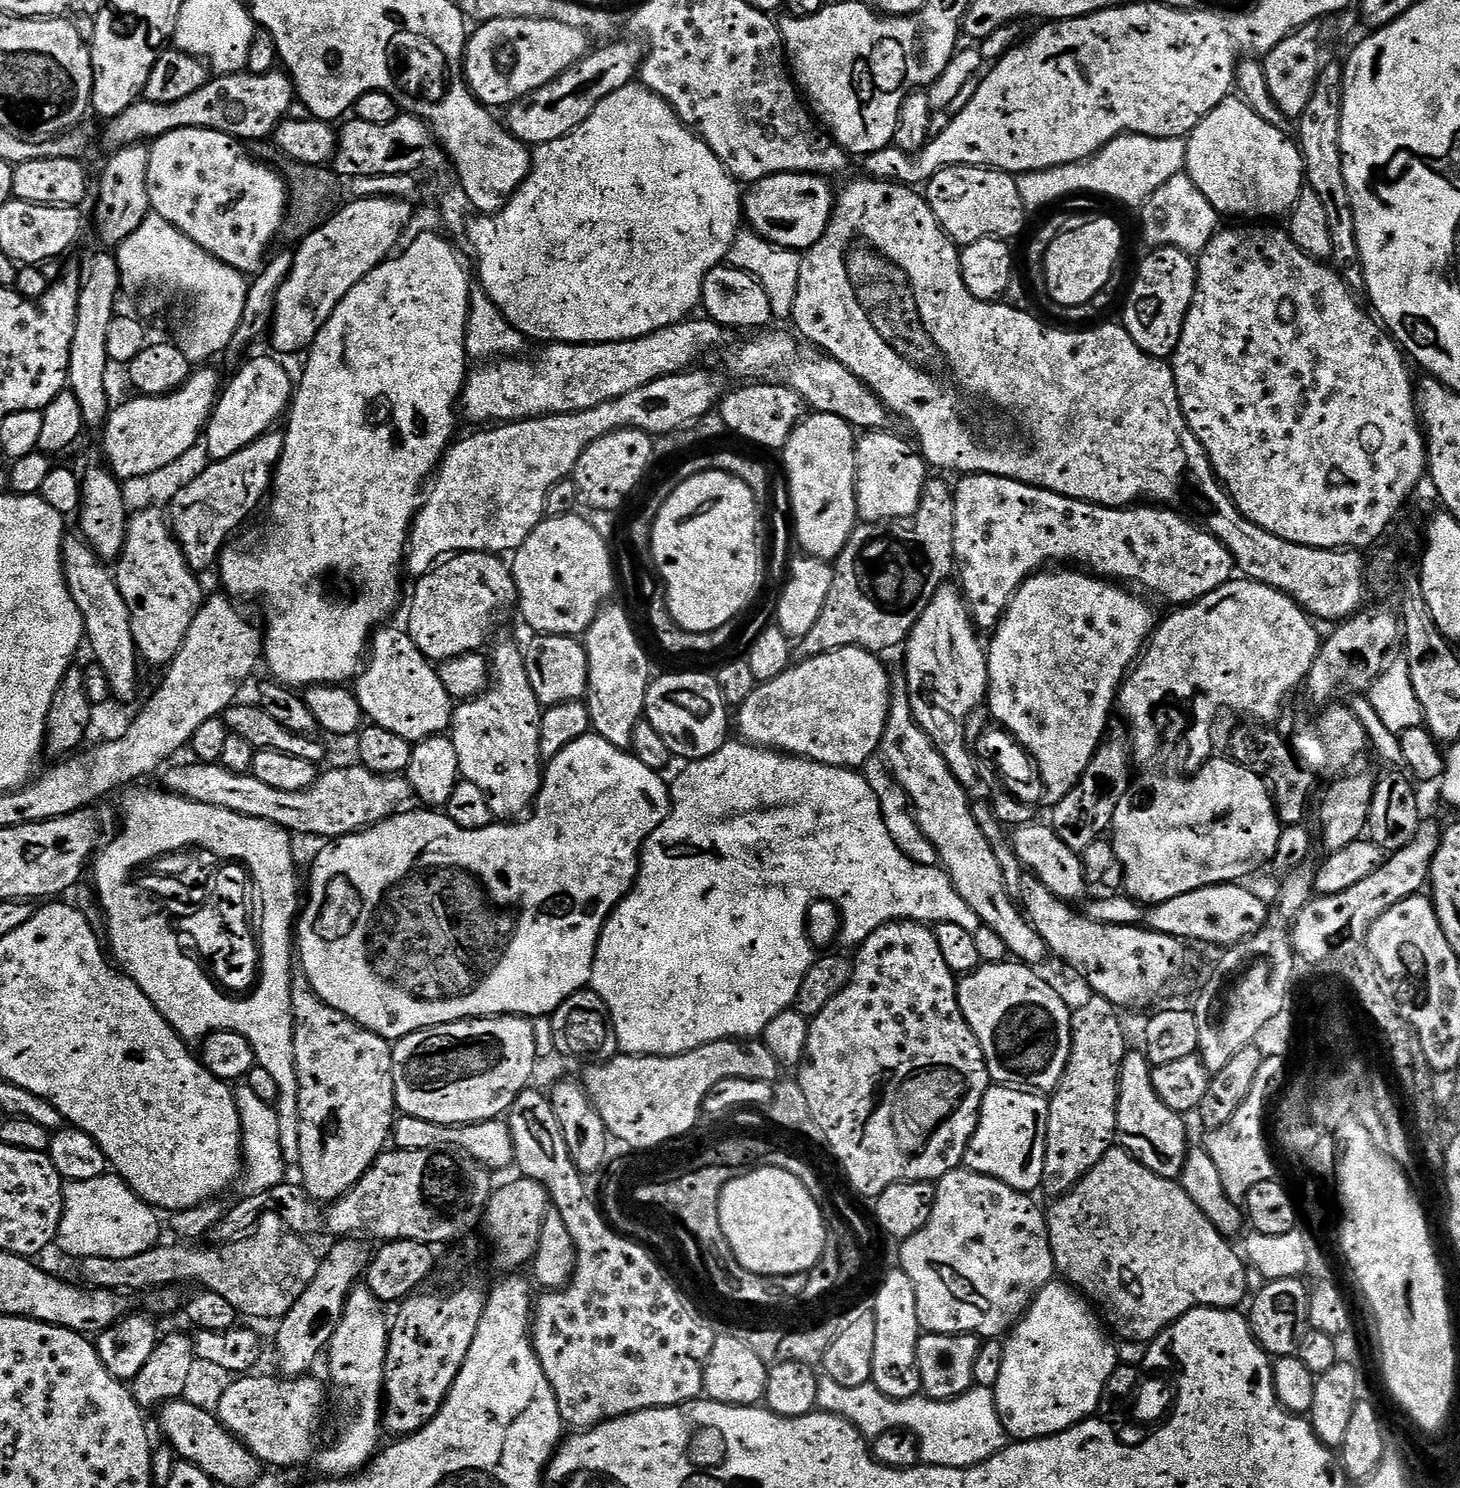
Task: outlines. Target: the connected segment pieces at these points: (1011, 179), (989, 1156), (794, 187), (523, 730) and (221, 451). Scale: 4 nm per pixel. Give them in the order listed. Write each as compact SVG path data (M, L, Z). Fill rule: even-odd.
M954 164L937 170L926 185L926 199L932 208L934 218L944 228L953 244L963 246L979 240L998 239L1012 242L1024 228L1026 209L1022 194L1018 194L1017 177L998 168L982 168L975 164Z
M1011 1086L989 1087L988 1093L982 1098L978 1126L968 1143L963 1167L967 1168L969 1172L986 1174L998 1182L1006 1182L1006 1186L1010 1186L1019 1192L1035 1193L1042 1182L1042 1170L1046 1158L1048 1102L1049 1097L1047 1095L1031 1090Z
M780 172L777 176L767 176L755 181L752 188L743 193L742 196L742 216L747 227L753 232L757 232L761 238L776 244L779 248L790 248L793 250L807 250L813 248L822 237L824 237L824 227L828 225L828 220L832 216L834 207L834 188L827 179L815 174L805 174L802 172Z
M504 640L493 650L490 655L490 680L491 683L479 696L455 705L450 735L454 751L458 754L461 777L474 782L474 786L486 794L493 817L512 822L523 817L535 805L536 797L540 794L542 761L538 738L542 706L534 694L534 686L530 686L521 645L516 645L514 641Z
M268 356L245 359L239 365L241 368L237 370L236 377L223 385L216 409L212 411L202 435L202 443L207 446L213 461L238 454L265 432L273 431L275 424L272 423L287 413L294 395L294 376L279 364L279 359Z

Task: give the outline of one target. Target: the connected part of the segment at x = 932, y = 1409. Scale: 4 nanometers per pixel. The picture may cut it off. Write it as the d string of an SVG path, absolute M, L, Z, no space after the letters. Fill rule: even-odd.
M821 1375L818 1382L816 1407L819 1411L832 1412L835 1416L850 1421L865 1438L875 1438L897 1430L910 1432L915 1436L916 1446L920 1449L920 1460L934 1466L969 1468L986 1462L994 1454L998 1454L1003 1448L1008 1447L1010 1443L1008 1431L1002 1426L1002 1418L998 1414L996 1393L990 1388L973 1386L966 1394L953 1400L932 1400L923 1394L911 1396L908 1400L895 1400L882 1394L882 1390L878 1390L871 1382L862 1386L842 1386L840 1383L834 1382L834 1378Z

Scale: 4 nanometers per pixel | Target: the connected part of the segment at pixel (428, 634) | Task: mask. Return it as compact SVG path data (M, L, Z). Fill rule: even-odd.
M458 552L437 563L431 572L415 581L416 589L412 592L412 605L408 608L406 631L426 659L443 662L467 652L480 652L492 627L499 622L500 615L517 607L516 583L511 567L500 560L503 559L499 555L490 552Z

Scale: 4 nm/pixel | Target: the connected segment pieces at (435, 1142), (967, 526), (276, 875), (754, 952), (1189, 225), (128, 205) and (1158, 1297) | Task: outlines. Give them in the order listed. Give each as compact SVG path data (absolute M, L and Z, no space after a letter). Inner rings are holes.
M397 1115L396 1122L392 1126L391 1143L399 1150L426 1150L437 1146L447 1146L449 1149L465 1152L470 1158L474 1158L489 1170L496 1168L512 1168L516 1155L514 1154L514 1142L503 1119L487 1120L477 1124L461 1124L449 1126L426 1122L422 1118Z
M964 474L959 477L960 481L955 481L954 484L954 495L956 497L956 501L954 502L954 554L956 555L955 563L958 565L958 576L960 572L960 580L958 579L958 587L961 592L964 594L964 601L968 603L968 607L972 614L972 619L977 627L977 629L985 630L984 628L988 628L987 630L995 630L997 626L1000 624L1000 619L1004 617L1004 611L1008 609L1008 603L1012 601L1014 598L1014 594L1020 589L1021 586L1024 585L1025 580L1029 580L1031 576L1036 575L1037 572L1041 571L1045 566L1052 566L1055 560L1064 560L1060 562L1067 562L1072 566L1079 566L1081 569L1087 570L1091 575L1101 577L1105 580L1111 580L1113 582L1119 582L1124 586L1135 586L1137 589L1143 590L1145 593L1153 592L1156 596L1161 596L1164 600L1169 600L1172 603L1172 606L1187 606L1193 604L1196 600L1201 600L1203 596L1206 594L1210 594L1214 590L1218 590L1223 584L1227 584L1229 580L1233 579L1234 576L1234 565L1232 562L1232 555L1230 554L1230 550L1226 550L1226 546L1222 546L1222 542L1218 542L1218 538L1214 538L1214 534L1209 532L1207 528L1201 526L1195 519L1187 520L1184 516L1179 516L1176 513L1176 510L1173 510L1168 506L1129 506L1127 508L1101 508L1098 504L1087 504L1084 500L1072 500L1068 496L1060 496L1057 492L1051 492L1050 490L1046 490L1045 488L1035 488L1034 486L1030 486L1029 484L1023 484L1022 482L1018 482L1017 480L1011 480L1010 478L1002 478L1001 476L982 476L979 474Z
M159 790L160 792L148 792L145 796L136 796L133 800L128 801L124 806L124 833L121 834L120 837L117 838L113 844L105 843L103 845L102 851L95 857L94 860L94 868L96 864L96 896L100 899L100 908L104 911L104 916L108 919L108 940L106 936L106 944L110 949L110 956L113 961L118 965L121 972L124 973L125 976L129 976L130 979L142 990L142 994L146 994L146 998L150 998L150 1002L154 1002L154 1006L160 1013L162 1014L162 1018L166 1018L166 1022L168 1025L176 1031L185 1042L193 1042L192 1040L196 1040L196 1042L203 1041L205 1036L210 1035L212 1032L221 1032L222 1030L230 1030L231 1032L237 1032L238 1034L242 1034L246 1039L250 1042L250 1046L254 1046L254 1054L256 1055L256 1062L259 1067L266 1069L268 1073L270 1073L274 1082L278 1082L281 1086L281 1089L284 1090L292 1090L296 1087L296 1059L294 1058L294 1026L292 1025L292 973L294 971L294 927L298 918L298 911L302 902L302 884L299 884L296 881L296 860L292 857L292 840L293 837L285 830L285 828L280 828L276 824L271 824L270 822L266 822L262 818L246 818L242 814L234 814L230 810L222 810L218 806L210 806L209 804L203 804L202 802L194 802L193 800L187 800L186 798L182 798L181 796L173 796L171 792L167 790ZM180 844L208 844L208 848L216 848L216 852L224 852L224 856L242 856L240 860L238 860L238 864L234 866L234 870L230 872L230 886L238 886L238 896L228 896L228 900L226 902L218 902L216 904L216 912L212 912L212 914L202 914L204 910L206 910L206 906L210 906L210 904L188 904L188 918L194 918L194 924L190 924L188 920L184 920L184 918L174 918L174 916L170 916L170 914L164 914L164 912L160 912L156 906L151 906L143 900L142 894L138 892L137 888L127 888L128 884L128 868L132 868L132 864L140 864L140 860L148 860L148 856L156 856L156 852L164 852L167 849L172 847L179 847Z
M747 742L739 743L723 744L714 754L685 763L684 769L677 774L676 781L671 781L672 808L662 826L658 826L658 830L654 830L654 834L650 834L650 838L644 843L636 885L610 913L604 929L600 931L590 988L598 994L598 998L602 998L602 1002L606 1002L606 1010L610 1010L610 1018L616 1031L617 1049L629 1056L677 1056L719 1040L734 1040L745 1038L744 1036L763 1037L769 1022L777 1014L782 1014L795 1005L798 986L802 986L802 978L806 978L806 970L810 970L812 965L814 949L808 941L808 907L816 900L828 900L836 905L836 909L840 911L842 940L852 944L851 946L866 942L866 938L870 938L874 930L883 928L893 920L913 920L929 926L951 922L971 932L976 932L982 926L978 914L974 914L974 910L970 910L970 905L962 899L962 894L958 894L948 873L943 867L937 866L938 857L934 846L930 838L922 834L905 801L892 797L897 795L897 785L890 782L890 773L879 759L869 760L861 774L851 768L826 766L771 748L758 748Z
M1187 174L1162 182L1162 186L1158 186L1158 190L1154 190L1154 194L1144 201L1139 212L1144 240L1152 248L1177 248L1189 254L1199 254L1206 250L1210 238L1218 230L1218 214L1214 206L1206 202L1206 194L1194 186Z
M143 143L127 144L125 148L115 149L111 153L113 156L109 158L108 165L100 174L100 189L95 189L94 200L96 196L96 232L100 235L101 245L118 246L126 238L130 238L130 234L134 234L134 230L138 230L138 226L142 226L142 222L150 215L152 203L150 202L150 194L146 186L146 170L148 169L148 148Z
M1113 1146L1106 1155L1098 1162L1098 1166L1091 1168L1076 1183L1076 1187L1071 1192L1055 1197L1051 1201L1052 1205L1047 1205L1046 1215L1048 1218L1048 1237L1050 1238L1050 1250L1054 1254L1054 1262L1056 1263L1057 1273L1073 1288L1079 1290L1099 1311L1104 1311L1103 1319L1108 1319L1107 1327L1113 1333L1117 1332L1119 1339L1136 1340L1151 1342L1156 1339L1158 1333L1171 1326L1175 1320L1182 1318L1190 1310L1195 1308L1230 1308L1235 1309L1249 1295L1248 1286L1249 1269L1246 1267L1245 1261L1242 1259L1241 1253L1231 1248L1229 1237L1226 1237L1218 1231L1210 1222L1210 1218L1206 1218L1206 1214L1202 1214L1202 1210L1198 1210L1198 1206L1194 1206L1194 1201L1190 1198L1190 1194L1186 1194L1186 1190L1176 1180L1167 1180L1158 1174L1154 1174L1150 1170L1146 1170L1146 1166L1142 1166L1142 1162L1135 1160L1130 1153L1125 1152L1119 1146Z

